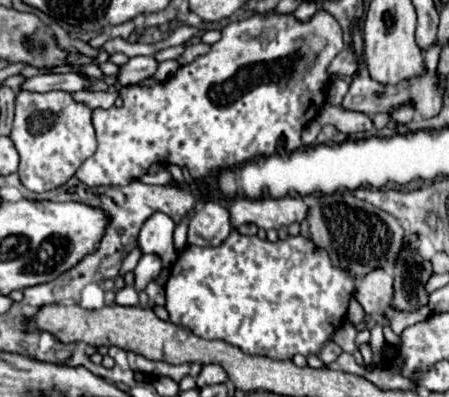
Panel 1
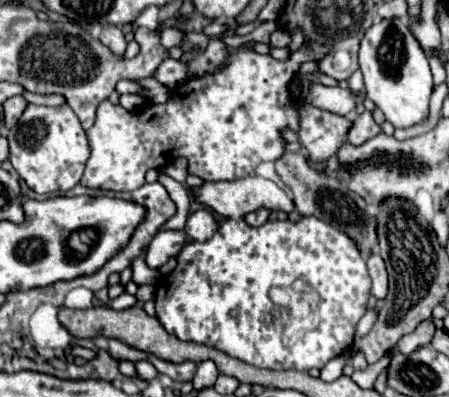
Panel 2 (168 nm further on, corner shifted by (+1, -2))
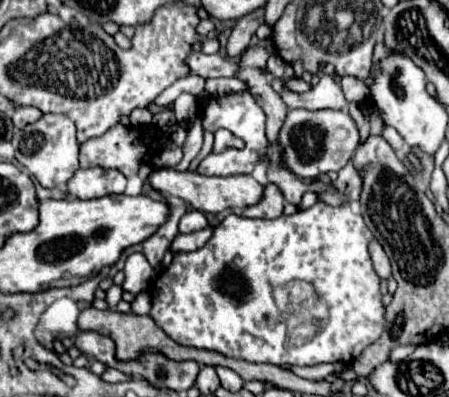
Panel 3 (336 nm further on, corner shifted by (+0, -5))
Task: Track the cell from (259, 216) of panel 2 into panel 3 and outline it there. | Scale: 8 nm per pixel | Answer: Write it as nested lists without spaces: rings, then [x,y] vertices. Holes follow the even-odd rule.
[[[267,185],[265,187],[265,195],[263,199],[257,203],[257,205],[251,205],[247,209],[243,209],[243,217],[263,217],[263,219],[275,219],[275,217],[281,217],[283,215],[283,195],[281,191],[275,187],[275,185]]]

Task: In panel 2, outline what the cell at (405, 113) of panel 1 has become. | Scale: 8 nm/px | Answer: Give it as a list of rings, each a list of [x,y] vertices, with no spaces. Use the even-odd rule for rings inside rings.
[[[406,18],[380,20],[360,42],[360,70],[368,98],[384,112],[394,128],[410,128],[428,120],[428,102],[432,94],[430,64],[416,38],[408,30]]]

